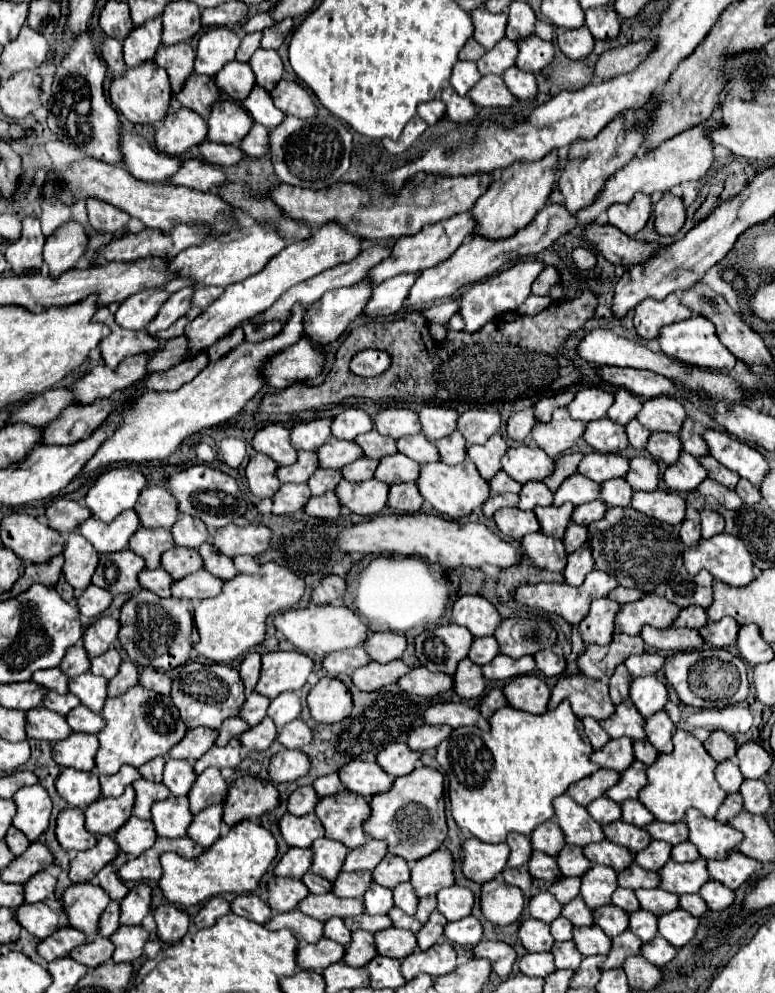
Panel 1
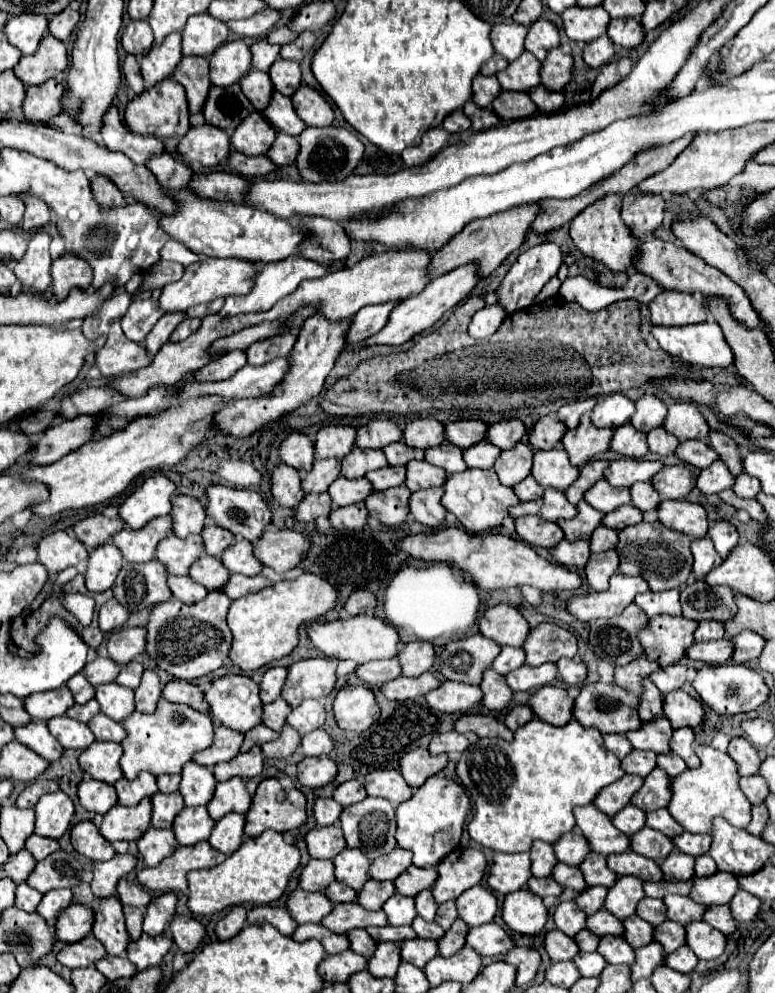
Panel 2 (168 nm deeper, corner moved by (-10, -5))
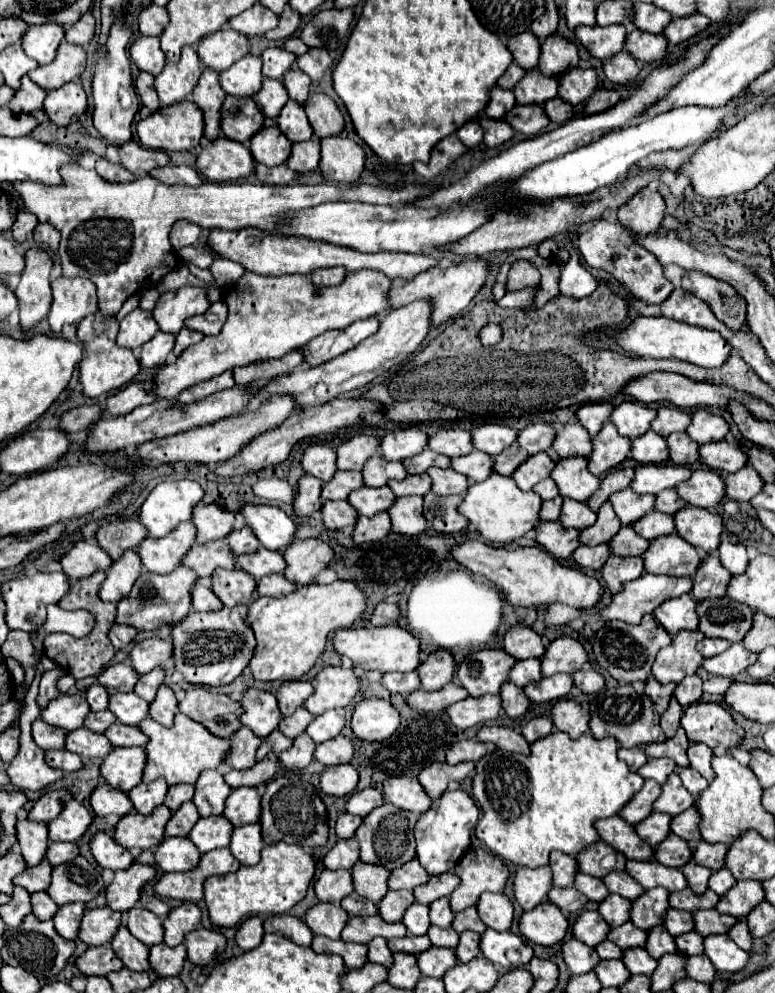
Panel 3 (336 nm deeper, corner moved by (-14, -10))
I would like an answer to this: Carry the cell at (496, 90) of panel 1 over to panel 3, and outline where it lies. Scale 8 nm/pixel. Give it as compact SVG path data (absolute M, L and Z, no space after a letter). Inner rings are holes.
M529 104L529 106L515 106L505 120L521 134L525 136L537 136L539 132L543 132L549 126L549 116L543 112L541 106Z

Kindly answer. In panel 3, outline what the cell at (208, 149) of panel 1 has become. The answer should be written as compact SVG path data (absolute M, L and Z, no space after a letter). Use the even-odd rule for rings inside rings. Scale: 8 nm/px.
M257 164L255 166L255 176L259 182L269 184L269 186L283 186L283 184L291 184L291 180L297 176L297 172L291 172L291 168L287 168L285 164L281 166L263 166Z

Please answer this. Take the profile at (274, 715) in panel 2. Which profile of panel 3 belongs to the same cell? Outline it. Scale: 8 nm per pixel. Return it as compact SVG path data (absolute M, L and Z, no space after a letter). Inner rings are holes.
M297 708L293 716L283 718L279 724L279 730L289 736L289 738L297 738L301 732L307 730L307 726L315 720L315 716L311 712L307 712L305 708Z

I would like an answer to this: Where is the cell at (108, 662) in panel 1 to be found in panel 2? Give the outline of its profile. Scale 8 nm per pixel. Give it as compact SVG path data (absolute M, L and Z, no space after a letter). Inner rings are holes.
M133 661L133 663L127 663L127 665L121 667L121 671L119 671L115 681L119 685L129 687L129 689L137 689L139 681L141 681L141 673L143 673L143 665L139 661Z

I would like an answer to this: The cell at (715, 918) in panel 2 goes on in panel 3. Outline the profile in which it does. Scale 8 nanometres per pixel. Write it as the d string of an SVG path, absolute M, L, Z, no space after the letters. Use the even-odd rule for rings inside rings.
M741 918L739 920L739 924L735 924L731 930L729 930L729 936L731 936L731 940L739 946L739 948L743 948L743 950L751 950L751 946L753 946L753 938L751 938L751 934L749 934L749 928L747 928L747 922Z

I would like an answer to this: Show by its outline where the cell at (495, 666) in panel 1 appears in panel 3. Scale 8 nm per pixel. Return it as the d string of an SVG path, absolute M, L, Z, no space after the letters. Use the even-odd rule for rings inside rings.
M555 674L551 678L543 678L537 684L531 684L525 688L525 694L531 702L541 704L541 702L557 702L565 698L573 688L573 680L569 674Z

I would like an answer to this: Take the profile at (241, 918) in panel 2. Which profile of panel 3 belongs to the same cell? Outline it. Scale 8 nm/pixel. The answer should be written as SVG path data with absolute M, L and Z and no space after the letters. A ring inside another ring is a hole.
M251 916L241 924L235 938L237 938L237 944L247 952L247 950L253 950L253 948L257 948L261 944L263 934L265 934L263 932L263 918Z

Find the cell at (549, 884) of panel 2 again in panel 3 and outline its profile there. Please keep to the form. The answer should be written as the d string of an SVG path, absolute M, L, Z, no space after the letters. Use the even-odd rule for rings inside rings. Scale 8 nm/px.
M553 888L549 892L549 900L559 906L563 912L579 912L585 908L585 904L589 902L587 896L583 896L579 890L575 888Z

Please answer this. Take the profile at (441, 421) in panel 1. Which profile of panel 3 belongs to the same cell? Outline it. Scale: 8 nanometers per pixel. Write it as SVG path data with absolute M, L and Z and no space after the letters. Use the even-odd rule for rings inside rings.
M485 424L471 430L473 444L477 450L487 452L489 456L497 456L503 448L509 448L517 440L517 430L501 424Z

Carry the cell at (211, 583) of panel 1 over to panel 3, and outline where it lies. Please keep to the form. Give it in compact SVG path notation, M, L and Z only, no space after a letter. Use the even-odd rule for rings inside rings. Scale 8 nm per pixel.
M271 574L259 580L257 592L259 596L287 596L289 592L295 592L297 584L287 580L283 574Z

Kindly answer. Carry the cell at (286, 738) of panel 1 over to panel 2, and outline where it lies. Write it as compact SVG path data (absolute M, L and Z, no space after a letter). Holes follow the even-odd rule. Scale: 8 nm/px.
M315 729L301 737L301 751L307 757L321 757L327 755L331 749L333 749L333 741L329 733L325 733L323 729Z

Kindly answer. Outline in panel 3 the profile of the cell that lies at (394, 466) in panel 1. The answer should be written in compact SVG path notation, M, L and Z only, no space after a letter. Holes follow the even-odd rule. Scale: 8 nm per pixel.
M429 468L427 474L433 478L433 492L439 496L449 496L449 494L467 494L467 488L471 486L471 482L467 480L467 476L453 472L451 468L441 470L441 468Z

